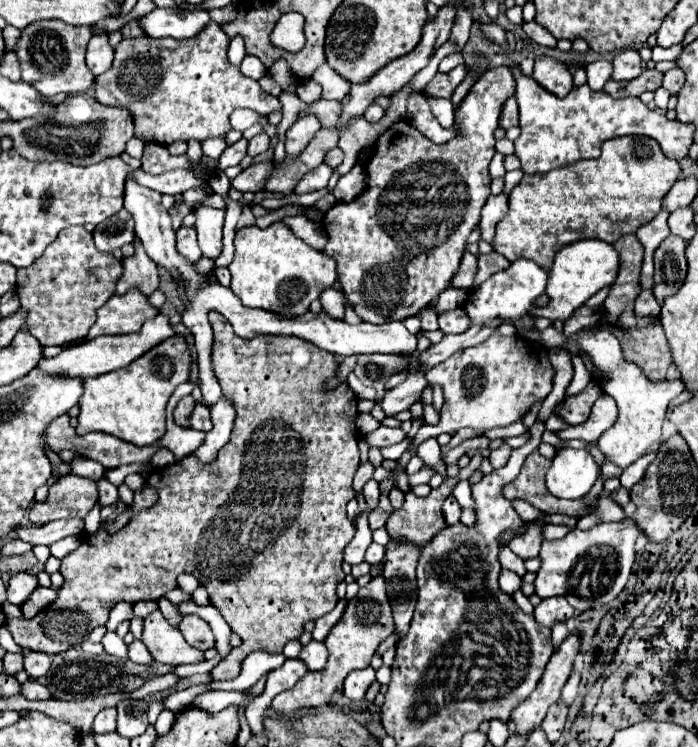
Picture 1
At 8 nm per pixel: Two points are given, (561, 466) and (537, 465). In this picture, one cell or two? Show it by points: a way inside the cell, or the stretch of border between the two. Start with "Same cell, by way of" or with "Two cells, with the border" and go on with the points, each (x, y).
Two cells, with the border (551, 460), (552, 465), (545, 477), (547, 491), (557, 499), (575, 501), (577, 499), (584, 499)

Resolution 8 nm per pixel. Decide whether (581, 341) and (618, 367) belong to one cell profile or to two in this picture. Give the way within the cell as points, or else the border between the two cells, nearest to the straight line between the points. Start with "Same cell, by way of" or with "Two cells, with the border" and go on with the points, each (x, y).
Same cell, by way of (601, 351)

